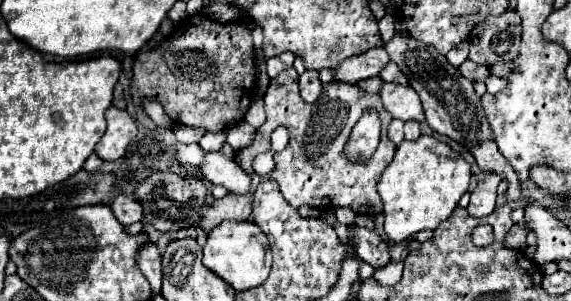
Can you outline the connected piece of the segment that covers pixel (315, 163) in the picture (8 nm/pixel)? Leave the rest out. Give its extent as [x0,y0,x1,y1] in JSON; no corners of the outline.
[202,66,396,232]

